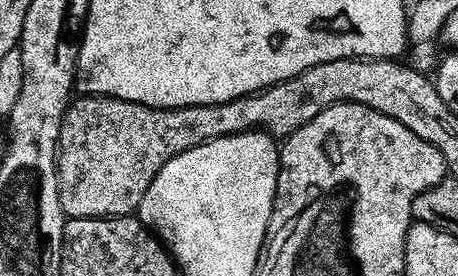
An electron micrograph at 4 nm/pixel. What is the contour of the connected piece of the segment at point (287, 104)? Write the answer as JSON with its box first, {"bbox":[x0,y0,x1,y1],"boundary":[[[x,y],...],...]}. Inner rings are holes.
{"bbox":[57,76,323,221],"boundary":[[[308,76],[296,77],[294,81],[266,89],[264,93],[252,97],[240,97],[227,105],[195,105],[166,111],[161,107],[122,101],[119,105],[105,105],[105,109],[97,113],[93,105],[89,105],[89,109],[81,109],[74,104],[64,116],[57,155],[58,183],[65,216],[87,221],[130,214],[139,197],[152,187],[157,172],[172,157],[178,157],[180,153],[191,151],[216,137],[254,131],[268,131],[273,135],[293,133],[319,116],[323,108],[319,100],[307,98],[313,93],[309,80]],[[121,137],[141,137],[145,146],[136,149],[129,145],[121,149]]]}

